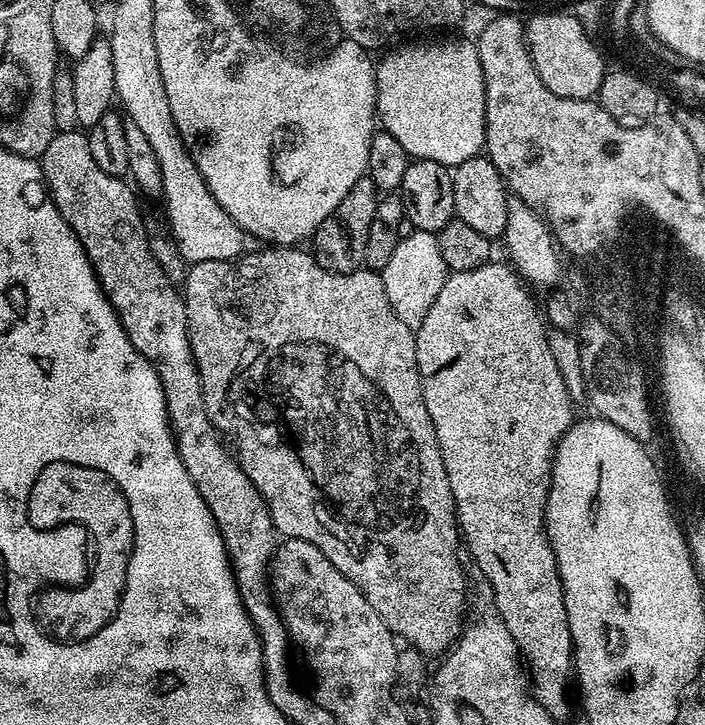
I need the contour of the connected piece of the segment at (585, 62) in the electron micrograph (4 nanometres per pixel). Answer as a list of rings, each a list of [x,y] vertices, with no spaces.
[[[544,16],[532,21],[531,32],[525,36],[528,53],[538,70],[538,78],[554,94],[562,98],[590,100],[597,95],[596,84],[600,80],[600,60],[591,44],[583,38],[576,21],[561,16]]]

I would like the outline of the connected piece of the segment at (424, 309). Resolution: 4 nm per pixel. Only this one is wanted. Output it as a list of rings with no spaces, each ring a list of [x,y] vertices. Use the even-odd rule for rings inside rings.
[[[412,230],[401,235],[398,246],[394,246],[394,255],[382,270],[386,298],[390,298],[394,314],[398,314],[398,318],[402,318],[406,326],[413,330],[417,328],[422,318],[426,318],[430,306],[434,306],[434,298],[438,298],[438,290],[442,290],[449,274],[449,268],[439,249],[437,233]]]

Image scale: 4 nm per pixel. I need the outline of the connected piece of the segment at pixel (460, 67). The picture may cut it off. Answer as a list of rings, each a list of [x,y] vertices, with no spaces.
[[[432,40],[429,44],[404,44],[385,51],[376,64],[376,115],[383,131],[402,145],[409,157],[455,166],[485,151],[486,90],[478,50],[469,40]]]

